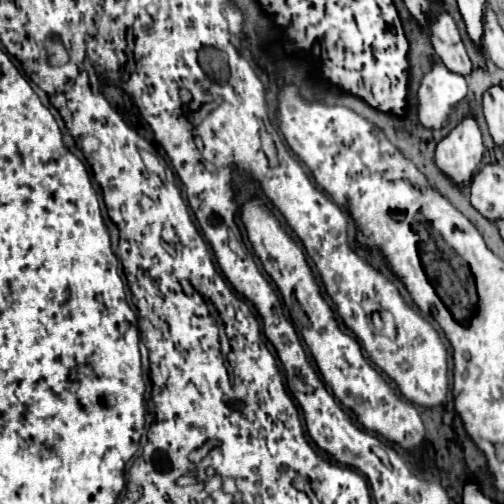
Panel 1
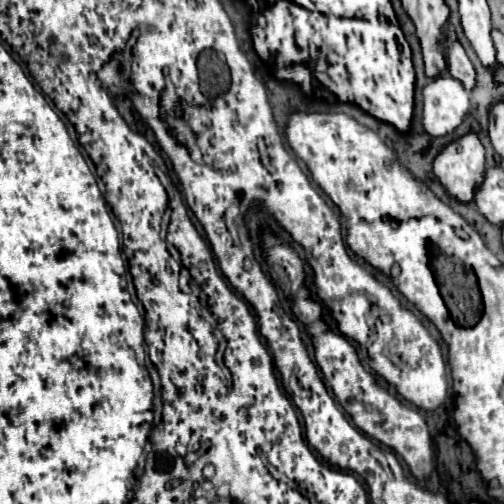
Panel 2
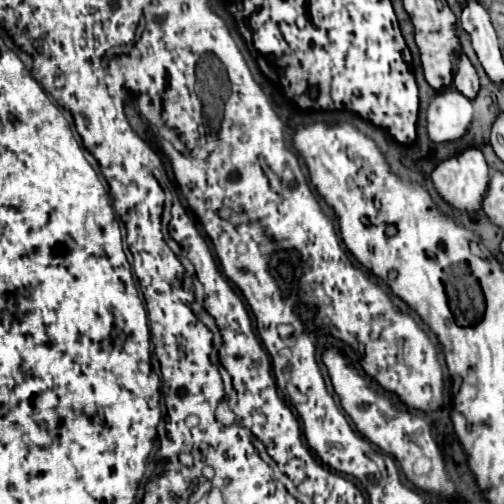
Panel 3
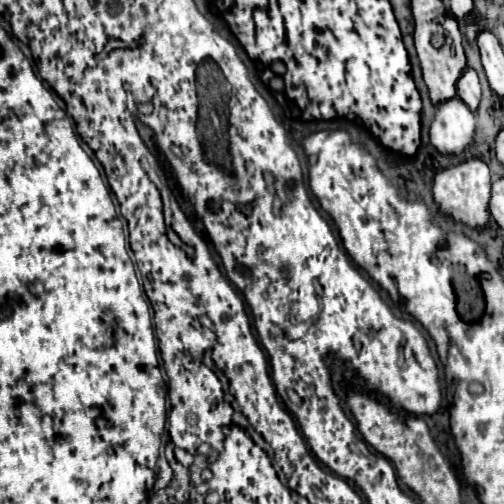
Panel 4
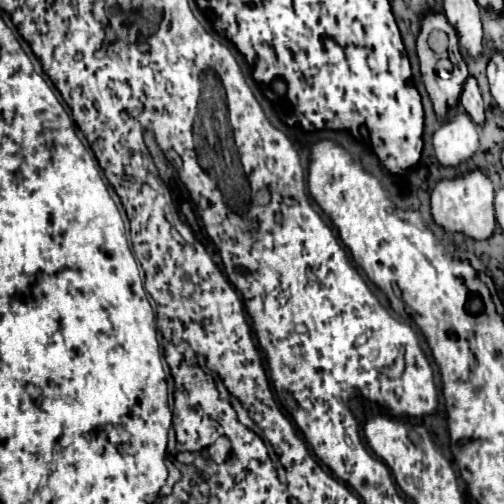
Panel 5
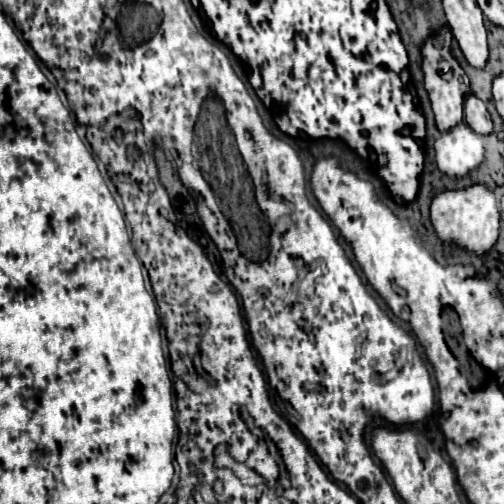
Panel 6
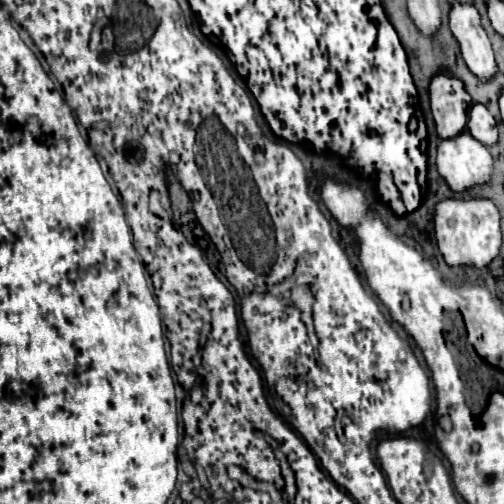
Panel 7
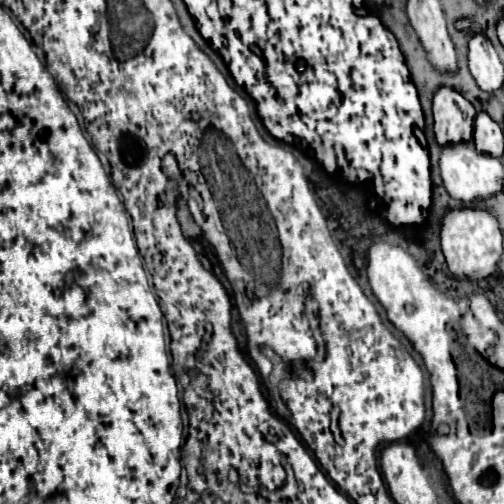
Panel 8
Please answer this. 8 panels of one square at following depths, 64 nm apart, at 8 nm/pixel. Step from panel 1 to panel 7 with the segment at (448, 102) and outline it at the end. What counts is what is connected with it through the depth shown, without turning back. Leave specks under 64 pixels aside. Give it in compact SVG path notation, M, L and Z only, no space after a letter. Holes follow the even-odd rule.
M470 132L440 140L438 172L452 192L466 194L478 184L490 184L494 178L494 158L482 144L472 140Z

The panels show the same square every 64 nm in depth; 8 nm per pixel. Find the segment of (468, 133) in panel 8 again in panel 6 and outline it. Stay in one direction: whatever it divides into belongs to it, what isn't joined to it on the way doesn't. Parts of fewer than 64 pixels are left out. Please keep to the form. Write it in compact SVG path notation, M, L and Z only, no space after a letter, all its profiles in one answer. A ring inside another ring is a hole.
M442 28L440 34L444 40L444 46L436 46L432 40L428 40L428 44L424 44L424 80L426 80L426 90L428 90L432 110L436 116L436 126L440 132L448 132L454 126L462 124L462 120L464 120L464 102L470 92L470 86L468 86L468 76L458 66L458 62L450 56L450 30Z

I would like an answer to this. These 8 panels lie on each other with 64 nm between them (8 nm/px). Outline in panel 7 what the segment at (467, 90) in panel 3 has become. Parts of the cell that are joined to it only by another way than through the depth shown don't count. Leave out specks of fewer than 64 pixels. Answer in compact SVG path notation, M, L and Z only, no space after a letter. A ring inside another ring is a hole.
M474 104L468 114L468 132L484 146L498 144L498 128L492 114L482 104Z

